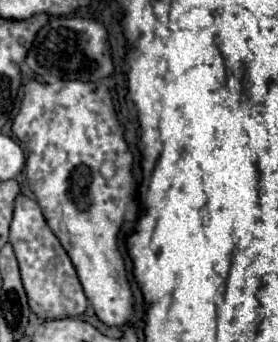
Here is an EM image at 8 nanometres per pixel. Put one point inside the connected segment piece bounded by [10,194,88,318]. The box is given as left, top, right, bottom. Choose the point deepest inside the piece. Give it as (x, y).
(54, 291)

